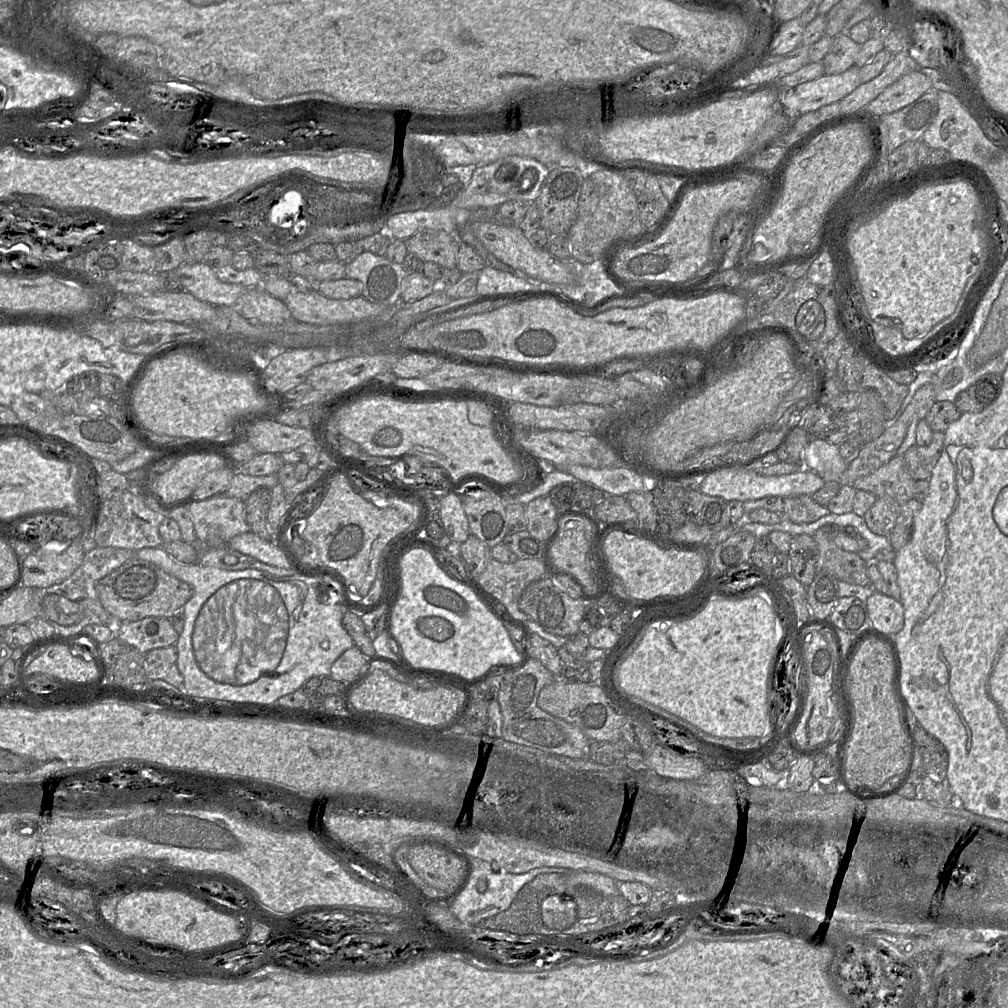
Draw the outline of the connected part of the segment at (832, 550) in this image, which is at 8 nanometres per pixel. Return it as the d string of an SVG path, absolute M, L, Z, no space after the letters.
M826 525L813 535L818 546L816 574L828 573L839 581L859 586L870 586L867 563L858 553L843 550L835 544L835 537L844 527Z

